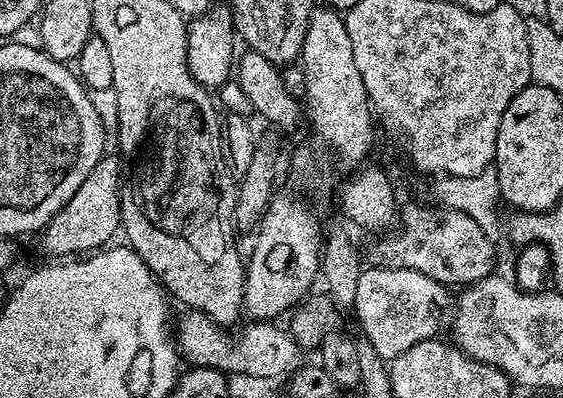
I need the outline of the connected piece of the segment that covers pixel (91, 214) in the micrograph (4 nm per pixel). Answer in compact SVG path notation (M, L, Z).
M106 154L101 157L95 170L83 178L83 186L71 194L69 201L45 225L39 239L49 258L73 258L104 249L112 241L109 239L118 235L121 227L121 186L119 160L116 155L113 156Z

